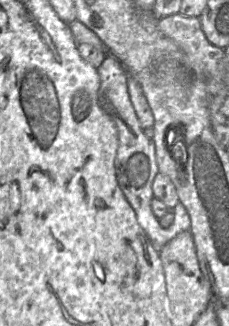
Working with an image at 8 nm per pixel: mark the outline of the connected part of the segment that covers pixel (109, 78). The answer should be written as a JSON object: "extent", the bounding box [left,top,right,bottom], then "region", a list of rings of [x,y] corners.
{"extent":[97,54,191,252],"region":[[[109,54],[97,69],[100,78],[98,101],[103,111],[113,120],[118,131],[118,150],[115,158],[116,178],[125,198],[133,208],[139,225],[160,252],[165,244],[179,233],[190,230],[191,220],[185,207],[179,202],[173,209],[174,221],[169,228],[163,228],[153,214],[151,201],[154,198],[152,184],[159,172],[154,141],[147,138],[128,93],[128,73],[121,62]]]}

